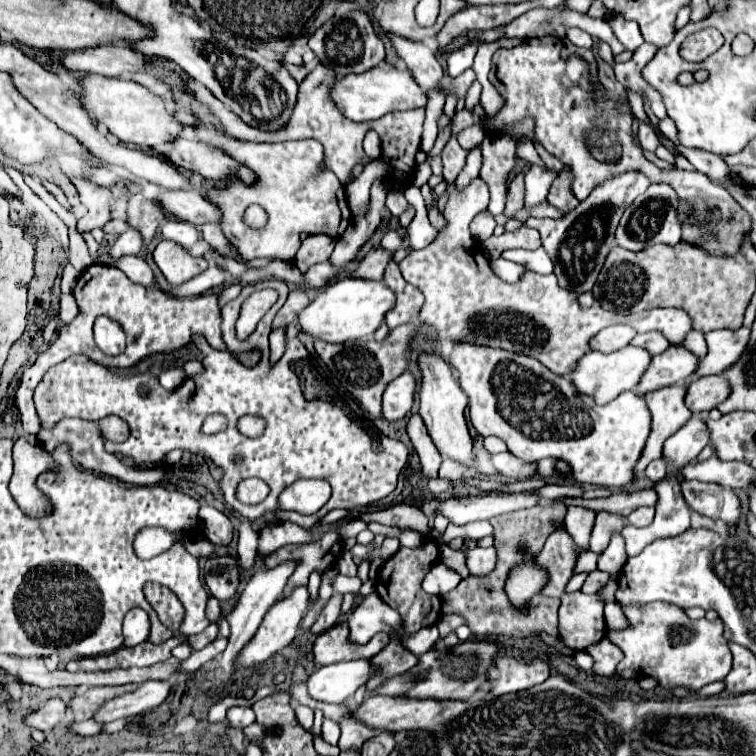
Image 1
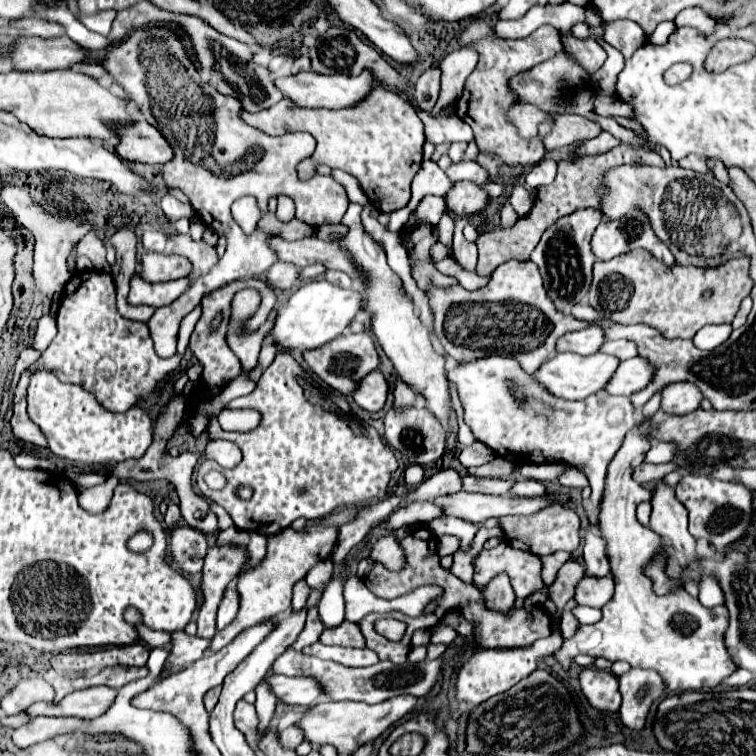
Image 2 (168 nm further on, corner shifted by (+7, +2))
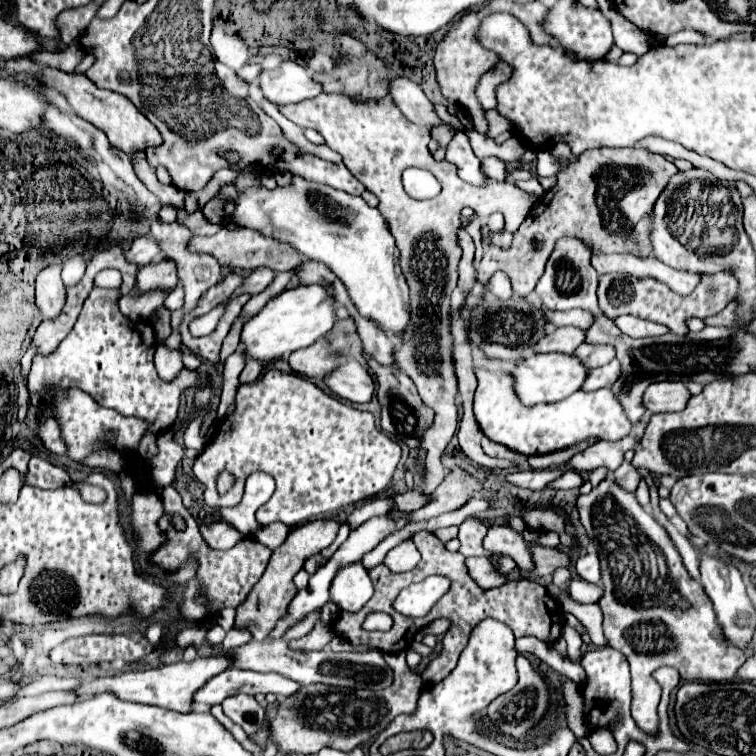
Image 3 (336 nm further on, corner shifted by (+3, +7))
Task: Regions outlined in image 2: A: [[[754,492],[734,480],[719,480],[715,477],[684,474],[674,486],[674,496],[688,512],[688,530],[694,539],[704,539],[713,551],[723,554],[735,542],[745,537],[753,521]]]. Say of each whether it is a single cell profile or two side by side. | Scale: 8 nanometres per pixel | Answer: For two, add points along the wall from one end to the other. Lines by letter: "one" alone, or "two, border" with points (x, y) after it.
A: one

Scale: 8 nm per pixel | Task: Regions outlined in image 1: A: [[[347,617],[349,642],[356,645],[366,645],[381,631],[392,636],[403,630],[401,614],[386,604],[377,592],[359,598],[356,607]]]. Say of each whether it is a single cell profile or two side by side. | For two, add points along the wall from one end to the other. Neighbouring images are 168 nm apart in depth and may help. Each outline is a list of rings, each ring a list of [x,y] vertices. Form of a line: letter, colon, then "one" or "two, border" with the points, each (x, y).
A: one

